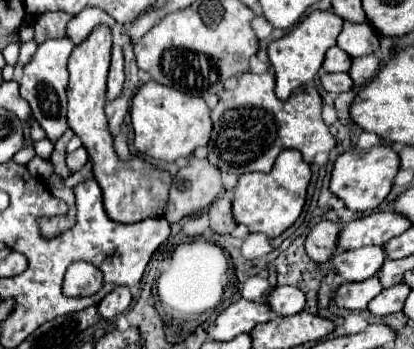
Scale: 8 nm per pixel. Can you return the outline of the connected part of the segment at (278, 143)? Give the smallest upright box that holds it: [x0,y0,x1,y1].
[208,72,336,176]

